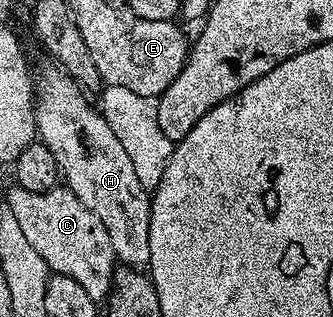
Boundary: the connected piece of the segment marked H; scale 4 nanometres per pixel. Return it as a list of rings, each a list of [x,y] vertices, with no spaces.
[[[76,79],[69,80],[69,105],[35,105],[37,137],[51,147],[55,163],[59,163],[64,184],[107,227],[118,260],[132,269],[144,270],[149,264],[150,190],[139,183],[135,167],[127,151],[119,144],[107,119],[85,95]]]

